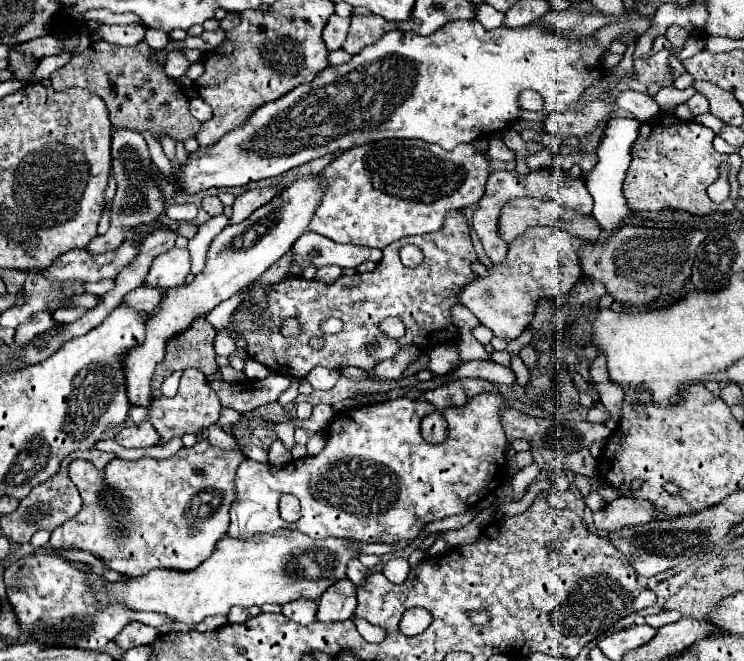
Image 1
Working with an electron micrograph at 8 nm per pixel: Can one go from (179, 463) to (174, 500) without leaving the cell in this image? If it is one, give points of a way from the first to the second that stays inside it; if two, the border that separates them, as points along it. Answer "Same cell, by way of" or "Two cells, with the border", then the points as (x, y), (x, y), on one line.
Same cell, by way of (173, 499)

